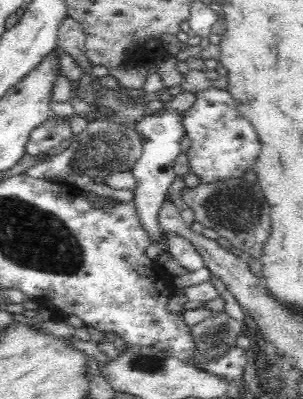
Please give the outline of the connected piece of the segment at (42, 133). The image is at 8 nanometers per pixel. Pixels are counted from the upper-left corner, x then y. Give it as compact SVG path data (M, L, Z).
M53 115L32 130L26 146L26 153L31 156L47 154L49 149L60 147L62 141L65 139L70 141L74 136L68 118Z

